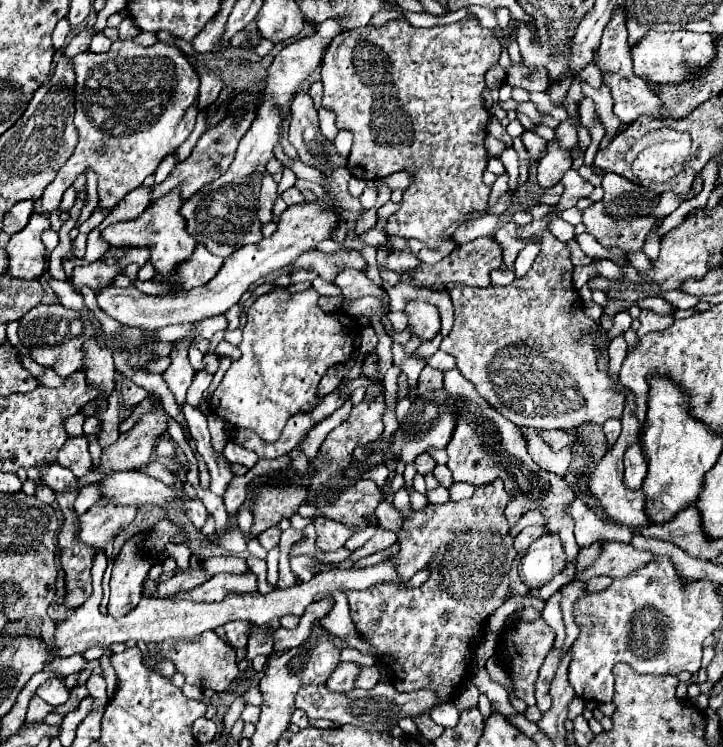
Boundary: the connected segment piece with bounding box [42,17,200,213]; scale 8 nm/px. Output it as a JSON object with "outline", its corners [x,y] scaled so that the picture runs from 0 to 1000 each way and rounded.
{"outline":[[[177,23],[166,31],[163,41],[166,52],[155,58],[152,68],[116,68],[102,76],[102,167],[111,189],[77,240],[64,250],[58,285],[77,282],[86,258],[122,226],[136,237],[136,277],[158,277],[174,258],[194,250],[205,234],[213,234],[221,216],[241,205],[268,173],[277,103],[254,71],[224,55],[210,63],[188,60],[183,52],[191,36]]]}

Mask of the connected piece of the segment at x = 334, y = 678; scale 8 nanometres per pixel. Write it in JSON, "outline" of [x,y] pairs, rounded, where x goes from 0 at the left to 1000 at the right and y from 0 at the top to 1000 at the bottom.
{"outline":[[[470,888],[448,917],[462,928],[481,928],[490,920],[490,909],[495,906],[495,896],[498,896],[498,890]]]}

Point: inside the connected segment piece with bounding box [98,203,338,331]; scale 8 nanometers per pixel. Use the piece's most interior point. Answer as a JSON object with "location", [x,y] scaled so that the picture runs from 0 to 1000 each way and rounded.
{"location":[415,304]}

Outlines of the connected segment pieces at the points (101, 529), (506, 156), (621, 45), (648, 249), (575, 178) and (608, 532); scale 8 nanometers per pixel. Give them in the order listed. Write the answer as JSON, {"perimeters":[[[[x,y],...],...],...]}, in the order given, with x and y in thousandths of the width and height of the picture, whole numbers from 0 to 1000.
{"perimeters":[[[[136,671],[116,689],[108,692],[108,722],[119,730],[144,732],[163,711],[177,705],[188,692],[188,676],[144,676]]],[[[708,197],[701,198],[690,210],[693,217],[700,225],[704,234],[703,249],[704,253],[711,256],[714,248],[716,248],[718,234],[718,213],[714,202]]],[[[855,15],[846,28],[841,31],[841,36],[835,39],[833,47],[833,58],[830,58],[830,68],[827,68],[827,92],[833,100],[833,111],[841,114],[846,119],[846,130],[849,130],[849,151],[860,165],[874,165],[880,162],[885,154],[910,154],[910,143],[913,143],[913,133],[896,122],[896,111],[885,103],[880,103],[874,98],[873,64],[866,63],[869,52],[869,41],[866,41],[866,20],[863,15]]],[[[907,299],[907,304],[899,309],[896,320],[893,320],[893,328],[891,328],[891,339],[896,347],[907,347],[907,341],[913,339],[913,320],[907,317],[907,307],[913,304],[913,299]]],[[[788,226],[788,229],[777,237],[777,242],[780,242],[783,250],[780,250],[777,266],[775,266],[766,288],[772,288],[772,285],[780,282],[780,280],[794,277],[805,261],[816,261],[819,253],[822,253],[822,250],[819,250],[813,242],[808,242],[808,240],[799,234],[799,229],[794,229],[794,226]]],[[[794,668],[786,687],[797,697],[794,716],[797,716],[797,726],[801,732],[815,731],[824,724],[833,723],[871,728],[877,716],[874,708],[869,708],[869,705],[838,700],[830,692],[824,692],[824,687],[805,668]]]]}

